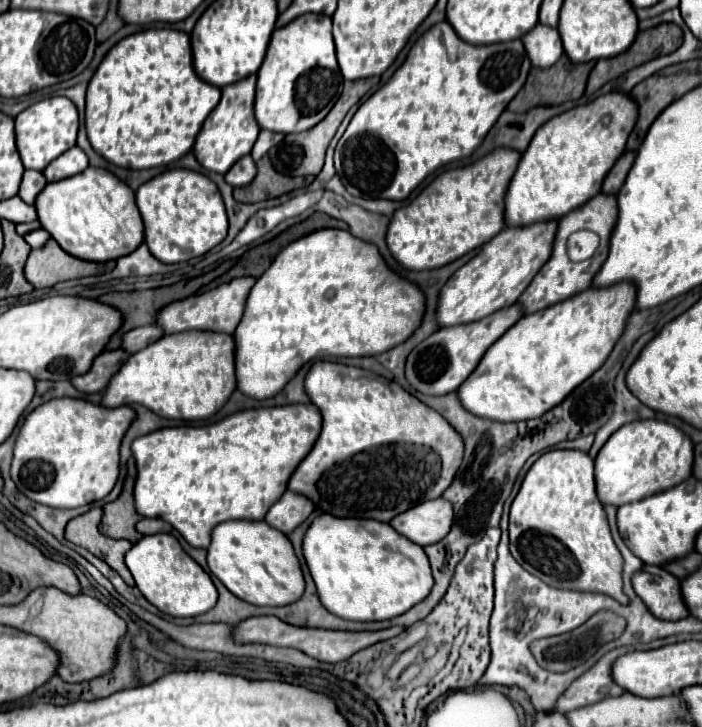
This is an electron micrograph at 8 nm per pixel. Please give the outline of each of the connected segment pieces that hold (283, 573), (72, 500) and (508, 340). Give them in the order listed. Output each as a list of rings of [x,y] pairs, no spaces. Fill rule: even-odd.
[[[251,520],[221,522],[211,534],[207,552],[209,570],[241,600],[255,606],[287,606],[297,602],[305,590],[299,560],[291,542],[269,524]]]
[[[55,398],[37,406],[31,414],[27,414],[15,442],[11,478],[17,490],[29,500],[53,508],[79,508],[105,498],[119,478],[119,446],[133,418],[135,412],[129,406],[109,410],[75,398]]]
[[[621,282],[605,290],[589,288],[575,298],[519,318],[485,352],[479,366],[457,390],[461,406],[469,414],[493,422],[541,418],[607,360],[633,310],[633,298],[633,284]]]

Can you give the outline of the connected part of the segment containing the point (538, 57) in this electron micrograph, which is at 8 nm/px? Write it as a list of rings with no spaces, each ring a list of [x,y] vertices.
[[[537,24],[535,30],[531,30],[529,34],[525,34],[523,46],[535,68],[553,66],[563,54],[563,44],[561,44],[559,32],[555,28],[541,26],[541,24]]]

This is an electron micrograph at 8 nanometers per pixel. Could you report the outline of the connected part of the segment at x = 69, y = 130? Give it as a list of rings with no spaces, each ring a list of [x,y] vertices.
[[[55,96],[55,98],[45,98],[27,110],[23,110],[15,118],[15,136],[17,136],[17,150],[21,154],[23,166],[31,170],[45,170],[49,162],[53,162],[57,156],[67,152],[69,148],[75,146],[77,138],[77,128],[79,128],[79,116],[77,108],[69,98]]]

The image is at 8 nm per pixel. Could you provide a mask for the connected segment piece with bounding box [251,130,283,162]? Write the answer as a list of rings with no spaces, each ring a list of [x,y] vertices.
[[[261,130],[259,138],[257,138],[255,146],[253,146],[253,152],[251,152],[253,160],[257,162],[259,158],[263,158],[263,156],[265,156],[275,144],[279,144],[281,140],[283,140],[281,134],[275,134],[275,132],[269,132],[269,130]]]

